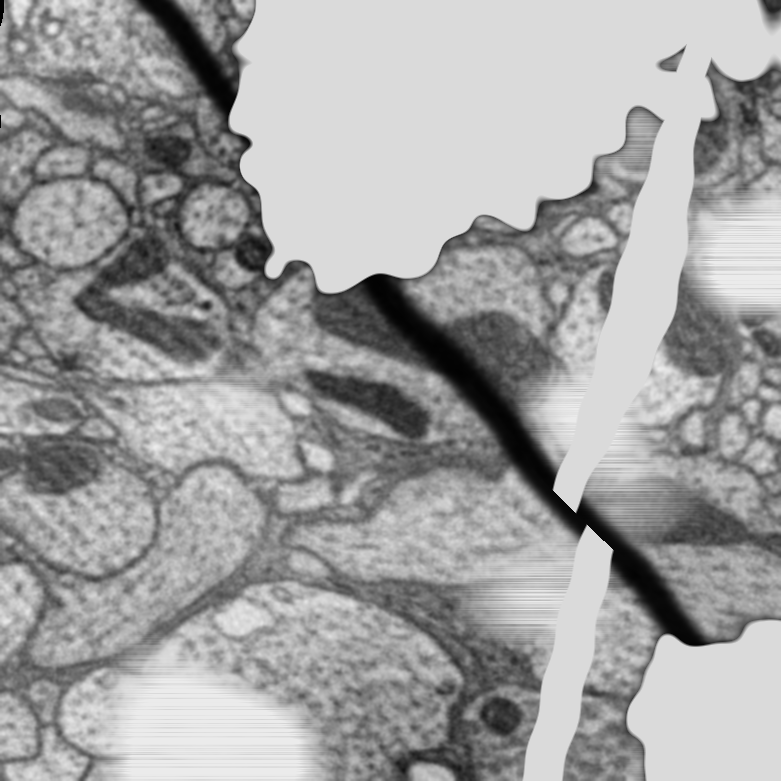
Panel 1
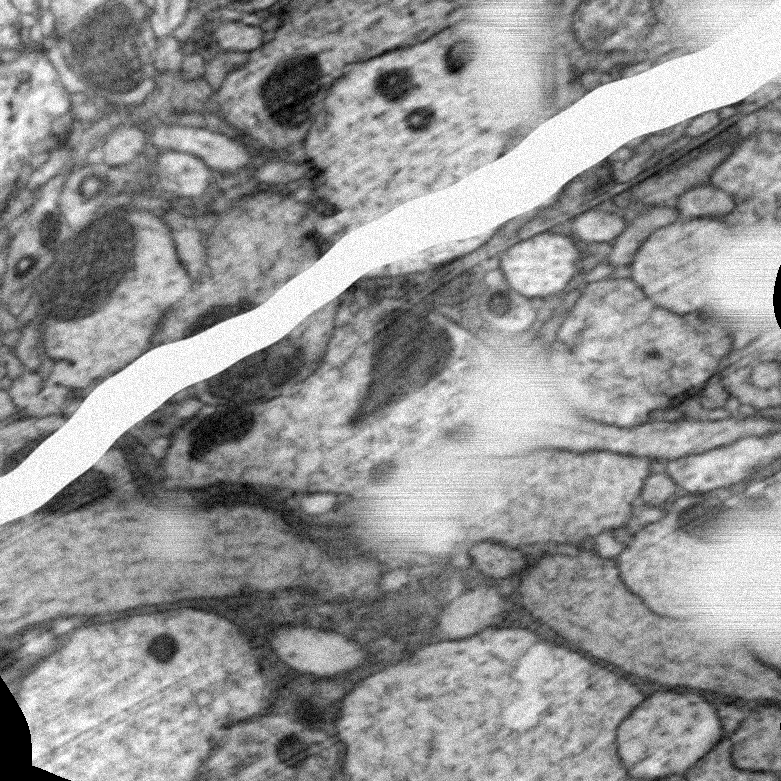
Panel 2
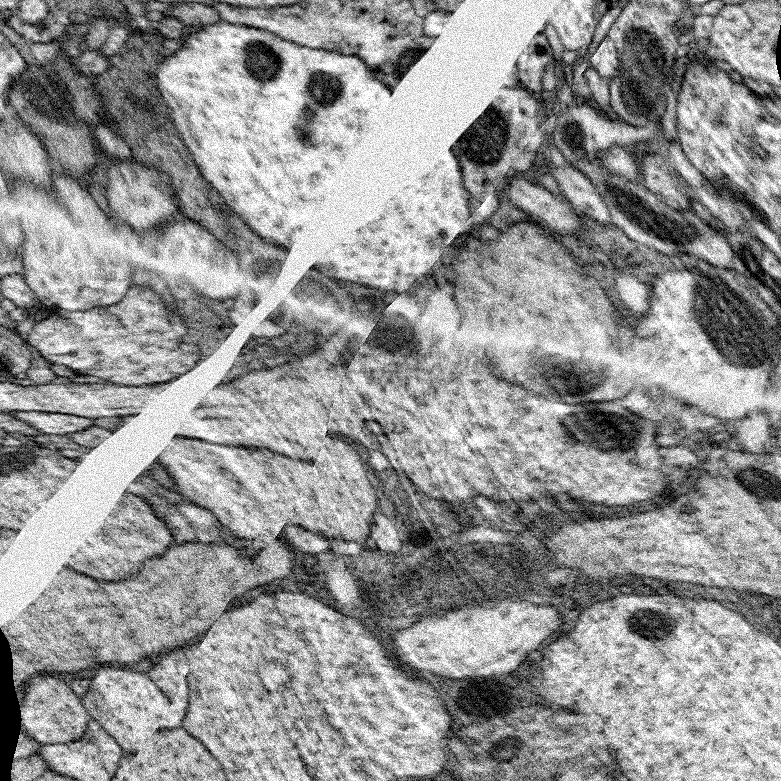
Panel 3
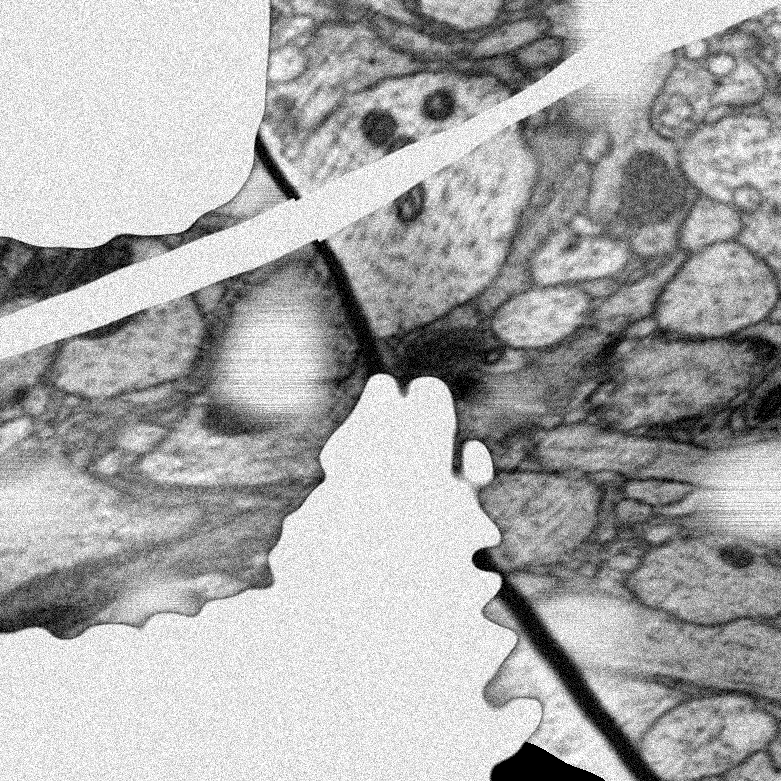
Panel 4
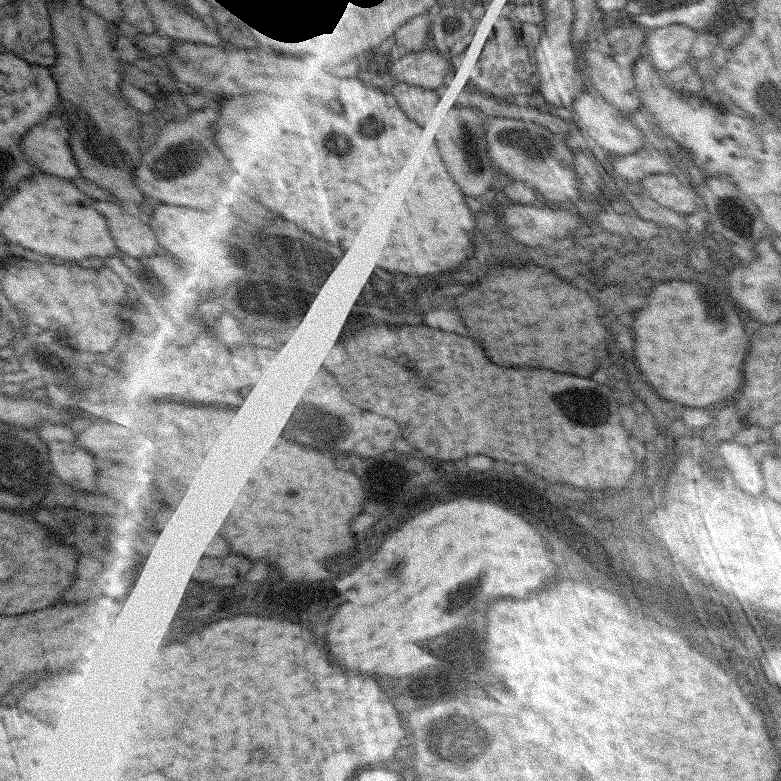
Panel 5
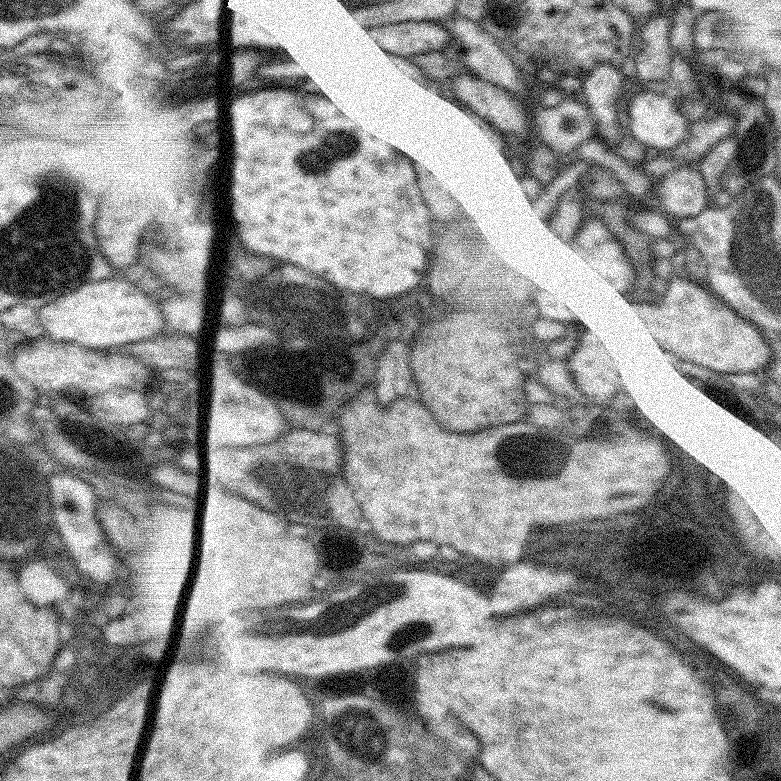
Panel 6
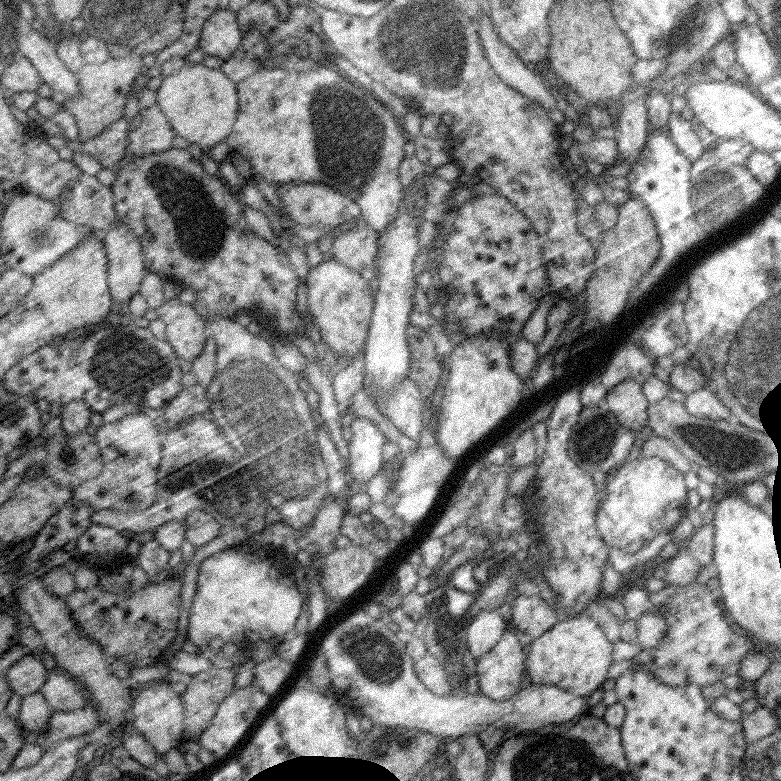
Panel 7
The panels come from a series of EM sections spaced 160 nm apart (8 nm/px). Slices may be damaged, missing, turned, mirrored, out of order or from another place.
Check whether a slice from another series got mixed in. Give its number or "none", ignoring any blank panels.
7

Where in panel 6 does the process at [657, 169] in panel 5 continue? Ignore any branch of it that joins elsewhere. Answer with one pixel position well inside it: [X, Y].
[702, 137]

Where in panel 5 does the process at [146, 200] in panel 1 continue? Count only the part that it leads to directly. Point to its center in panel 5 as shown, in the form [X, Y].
[182, 175]

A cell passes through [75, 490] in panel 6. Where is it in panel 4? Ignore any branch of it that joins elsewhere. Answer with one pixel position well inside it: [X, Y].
[694, 503]

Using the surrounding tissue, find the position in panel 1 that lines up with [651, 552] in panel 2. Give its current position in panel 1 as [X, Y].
[112, 502]

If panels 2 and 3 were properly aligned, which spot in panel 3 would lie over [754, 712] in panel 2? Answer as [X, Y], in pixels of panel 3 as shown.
[75, 682]

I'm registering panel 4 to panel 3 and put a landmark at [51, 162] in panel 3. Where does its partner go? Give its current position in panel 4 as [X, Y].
[694, 234]

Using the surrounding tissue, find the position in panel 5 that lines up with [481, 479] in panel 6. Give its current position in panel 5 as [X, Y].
[542, 417]

